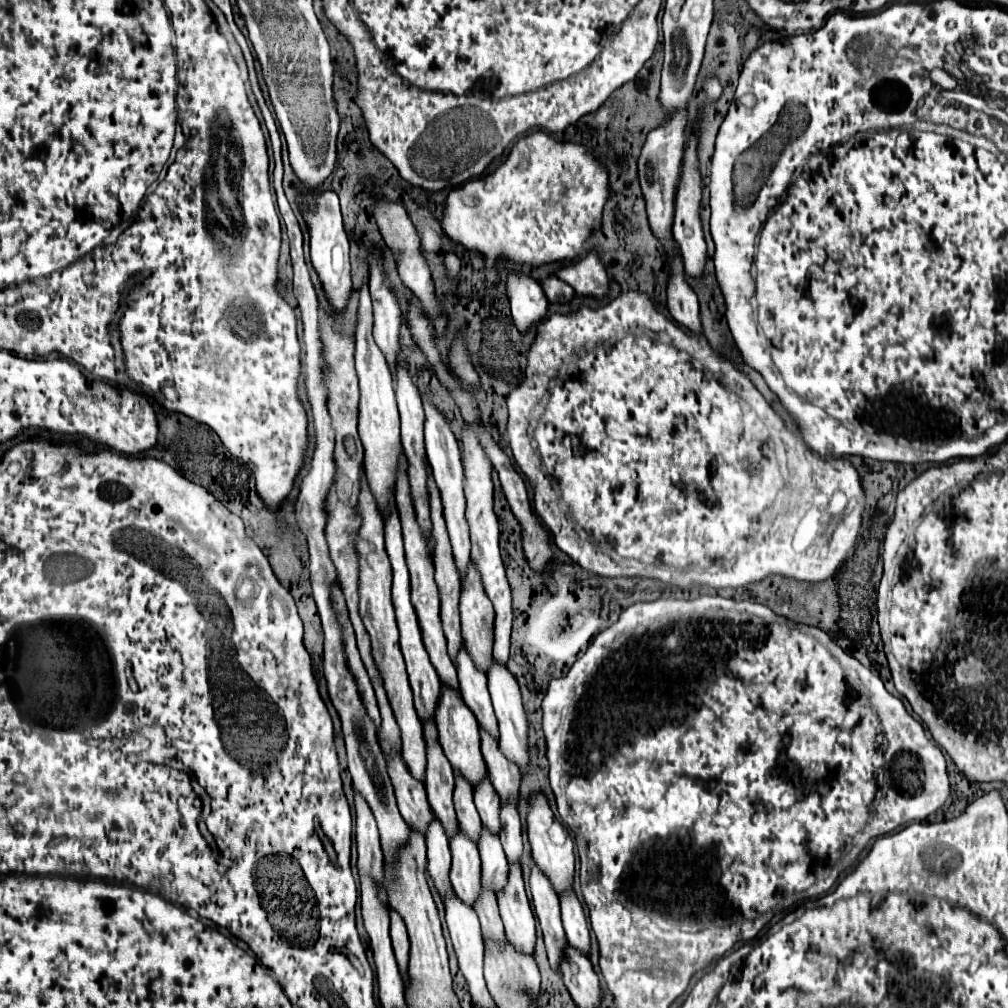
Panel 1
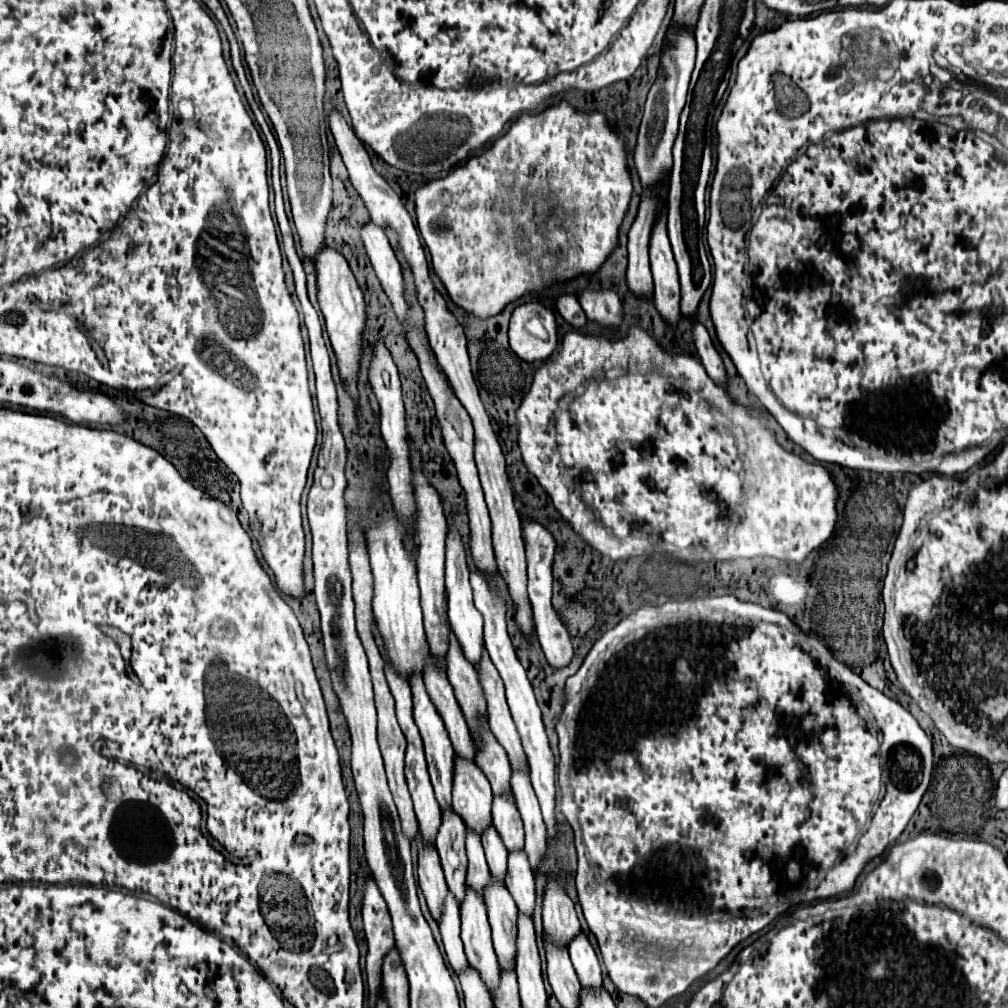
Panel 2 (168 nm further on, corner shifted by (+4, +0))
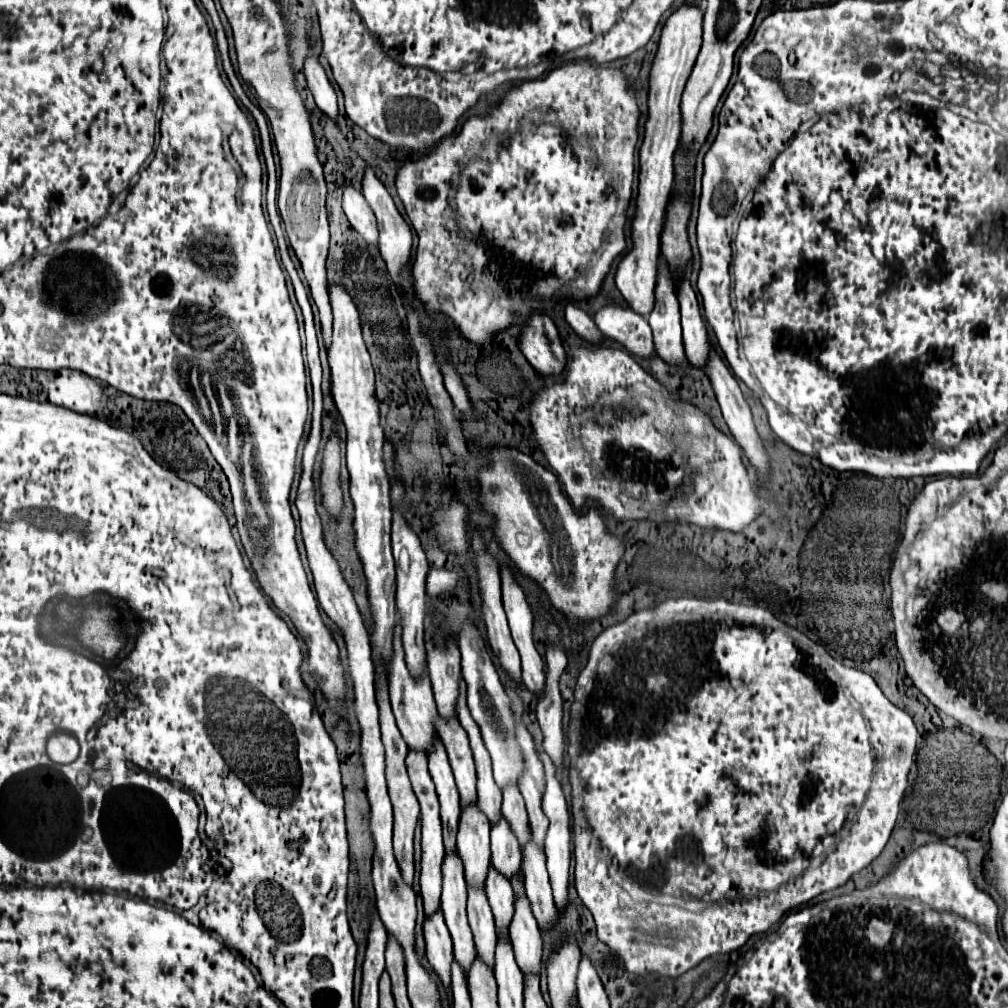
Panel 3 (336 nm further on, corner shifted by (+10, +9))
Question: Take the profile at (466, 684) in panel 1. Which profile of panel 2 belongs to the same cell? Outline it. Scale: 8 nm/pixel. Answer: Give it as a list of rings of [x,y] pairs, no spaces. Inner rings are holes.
[[[478,715],[476,727],[470,731],[470,737],[476,751],[474,761],[488,777],[494,795],[510,789],[510,761],[506,751],[494,739],[494,735],[490,735],[490,725],[486,717]]]

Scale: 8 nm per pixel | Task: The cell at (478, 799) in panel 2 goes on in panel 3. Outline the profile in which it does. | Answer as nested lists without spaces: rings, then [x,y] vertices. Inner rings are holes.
[[[476,804],[462,808],[458,828],[458,854],[464,862],[464,878],[468,886],[484,888],[490,866],[490,822]]]

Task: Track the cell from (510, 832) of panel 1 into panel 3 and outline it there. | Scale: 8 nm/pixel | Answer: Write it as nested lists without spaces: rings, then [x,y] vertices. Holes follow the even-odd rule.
[[[518,874],[512,878],[512,888],[516,892],[516,914],[510,924],[510,940],[514,946],[514,958],[522,974],[540,976],[542,970],[542,936],[538,924],[530,912],[528,898],[520,894],[522,886]]]

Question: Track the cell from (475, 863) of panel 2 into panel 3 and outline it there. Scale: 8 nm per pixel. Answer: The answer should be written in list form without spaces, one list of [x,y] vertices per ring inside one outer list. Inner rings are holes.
[[[468,888],[468,922],[474,934],[476,952],[480,954],[480,960],[488,962],[488,966],[492,968],[492,954],[496,950],[496,930],[484,890]]]

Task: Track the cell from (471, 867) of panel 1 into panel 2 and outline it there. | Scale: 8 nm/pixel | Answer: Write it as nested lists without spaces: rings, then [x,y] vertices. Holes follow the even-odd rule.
[[[466,883],[466,895],[460,905],[462,917],[462,941],[468,961],[480,971],[488,989],[498,983],[498,959],[494,955],[490,925],[486,917],[486,905],[480,895]]]

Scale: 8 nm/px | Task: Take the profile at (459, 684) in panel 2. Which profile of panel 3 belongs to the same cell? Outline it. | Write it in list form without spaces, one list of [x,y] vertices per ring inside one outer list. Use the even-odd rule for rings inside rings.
[[[466,682],[460,684],[460,698],[458,698],[458,720],[464,726],[468,740],[470,740],[470,748],[474,754],[474,762],[476,762],[476,772],[478,772],[478,806],[480,810],[484,810],[484,814],[488,816],[490,824],[500,818],[500,798],[502,792],[496,786],[494,778],[492,778],[492,762],[488,756],[488,750],[484,748],[480,730],[476,726],[476,722],[472,720],[472,716],[468,714],[468,706],[466,706]]]

